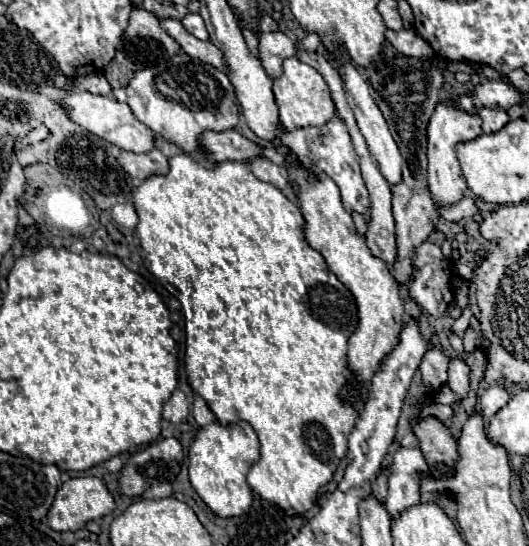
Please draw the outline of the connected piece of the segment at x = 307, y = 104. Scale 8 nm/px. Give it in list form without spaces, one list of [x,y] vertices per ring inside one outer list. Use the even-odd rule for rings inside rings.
[[[288,58],[284,62],[284,74],[274,80],[274,96],[280,112],[280,128],[286,132],[306,126],[322,126],[334,118],[334,102],[330,102],[326,82],[322,82],[322,76],[312,66],[298,58]]]

